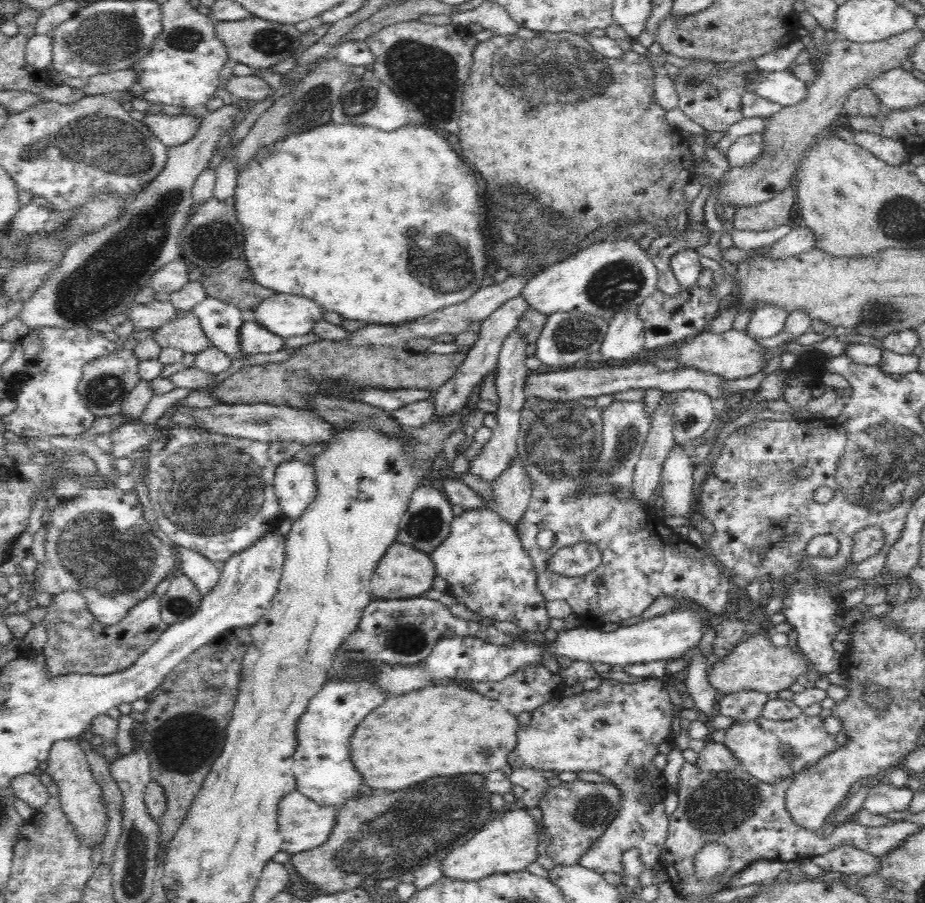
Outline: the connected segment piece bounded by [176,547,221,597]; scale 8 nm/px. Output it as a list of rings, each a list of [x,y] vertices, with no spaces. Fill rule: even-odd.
[[[179,548],[177,571],[186,575],[204,597],[220,578],[220,564],[208,561],[190,548]]]

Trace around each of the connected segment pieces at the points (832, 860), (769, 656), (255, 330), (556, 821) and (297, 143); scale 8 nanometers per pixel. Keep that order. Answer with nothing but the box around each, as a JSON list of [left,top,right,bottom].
[[807,846,879,876],[707,630,806,697],[240,316,284,354],[539,778,622,866],[233,122,489,325]]

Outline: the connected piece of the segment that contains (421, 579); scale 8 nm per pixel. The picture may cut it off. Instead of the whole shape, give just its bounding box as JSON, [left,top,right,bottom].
[370,540,437,599]

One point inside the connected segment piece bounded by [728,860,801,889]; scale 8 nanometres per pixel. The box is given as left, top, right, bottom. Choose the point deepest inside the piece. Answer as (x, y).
(761, 870)

